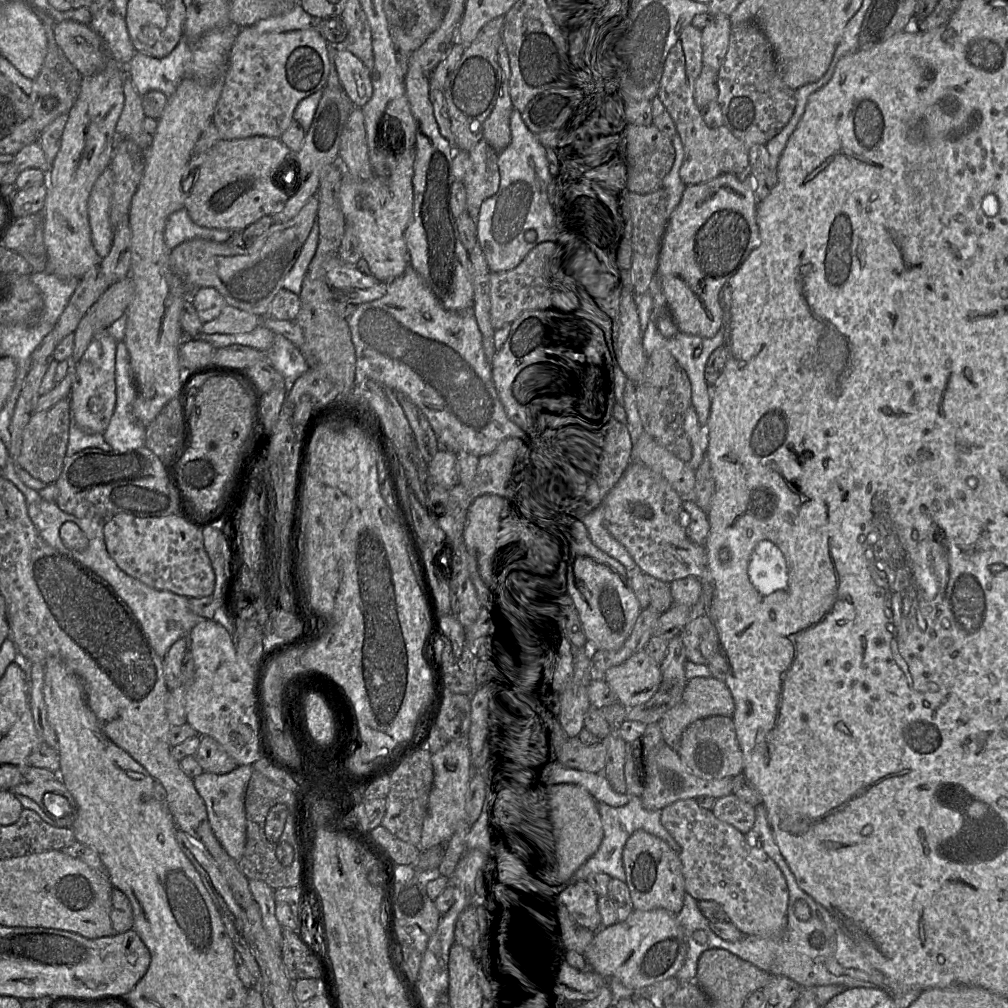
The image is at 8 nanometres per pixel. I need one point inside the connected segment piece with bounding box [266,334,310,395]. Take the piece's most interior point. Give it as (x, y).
(287, 359)

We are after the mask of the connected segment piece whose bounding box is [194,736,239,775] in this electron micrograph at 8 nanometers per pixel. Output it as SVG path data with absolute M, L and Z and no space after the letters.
M209 736L201 737L199 748L194 757L204 772L218 775L228 774L239 766L222 746Z

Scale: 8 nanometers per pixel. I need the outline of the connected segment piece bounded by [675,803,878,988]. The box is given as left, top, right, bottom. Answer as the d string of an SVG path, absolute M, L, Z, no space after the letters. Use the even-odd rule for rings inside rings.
M761 803L755 806L755 812L755 823L752 829L745 834L745 838L750 845L763 849L777 864L786 879L789 890L787 925L784 931L776 937L763 938L744 935L738 941L727 941L710 929L710 921L700 911L698 901L686 892L683 907L676 915L676 922L687 940L687 954L683 966L675 977L679 981L695 981L701 954L709 949L721 948L771 975L786 976L802 988L825 985L842 985L845 988L878 987L874 982L868 981L869 976L865 971L862 971L868 968L870 963L863 957L861 951L857 950L857 946L844 931L839 921L824 906L816 902L798 886L793 872L774 839L765 805ZM698 930L706 933L707 940L705 943L699 943L694 938L694 933Z

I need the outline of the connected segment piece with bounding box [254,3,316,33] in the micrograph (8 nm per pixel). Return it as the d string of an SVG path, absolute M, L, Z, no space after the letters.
M298 3L288 13L260 20L254 26L261 33L282 33L315 28L316 19L306 13Z

